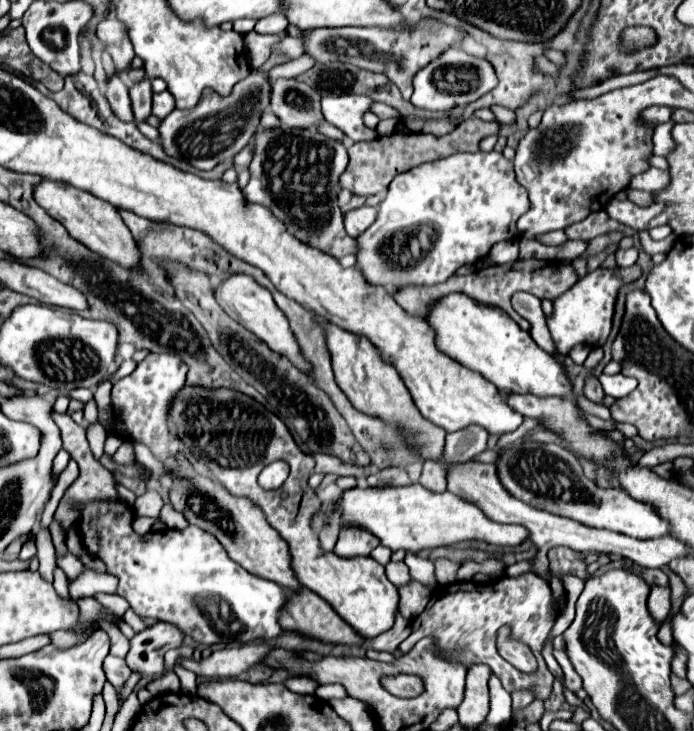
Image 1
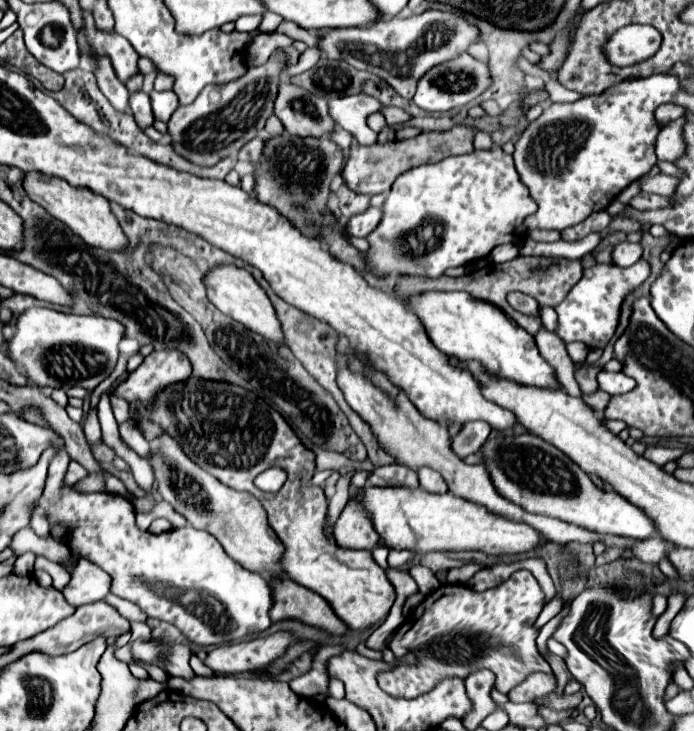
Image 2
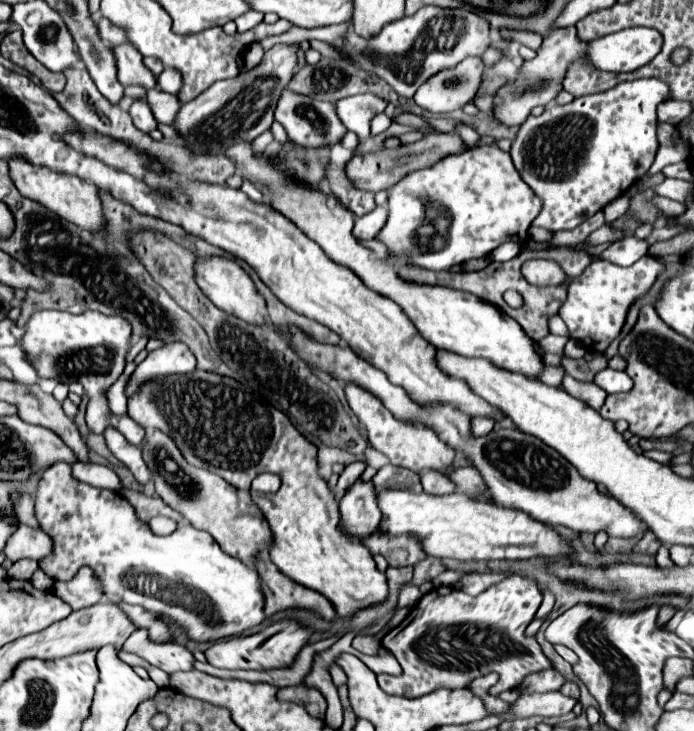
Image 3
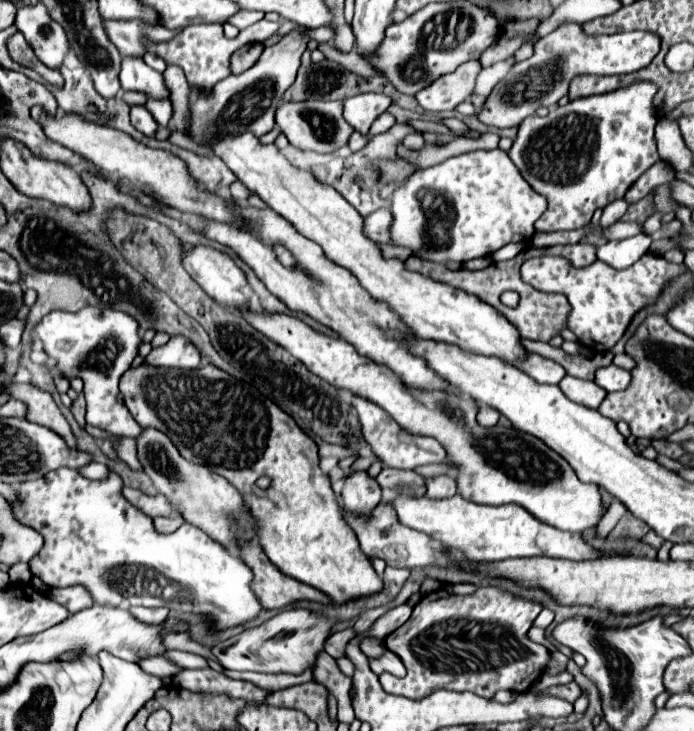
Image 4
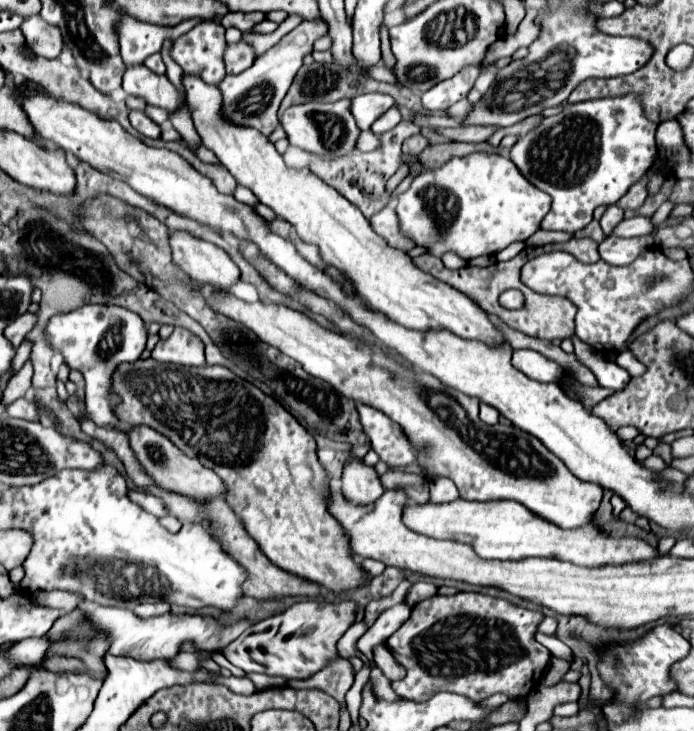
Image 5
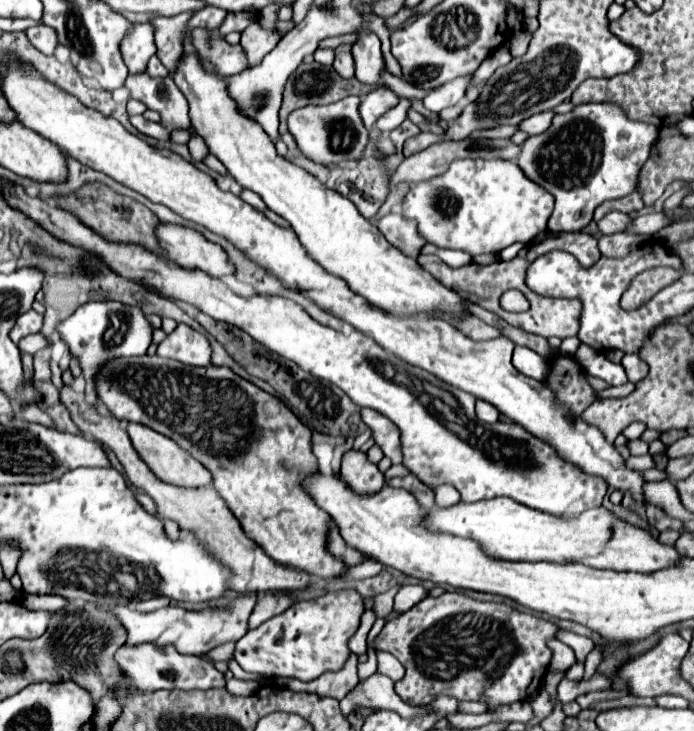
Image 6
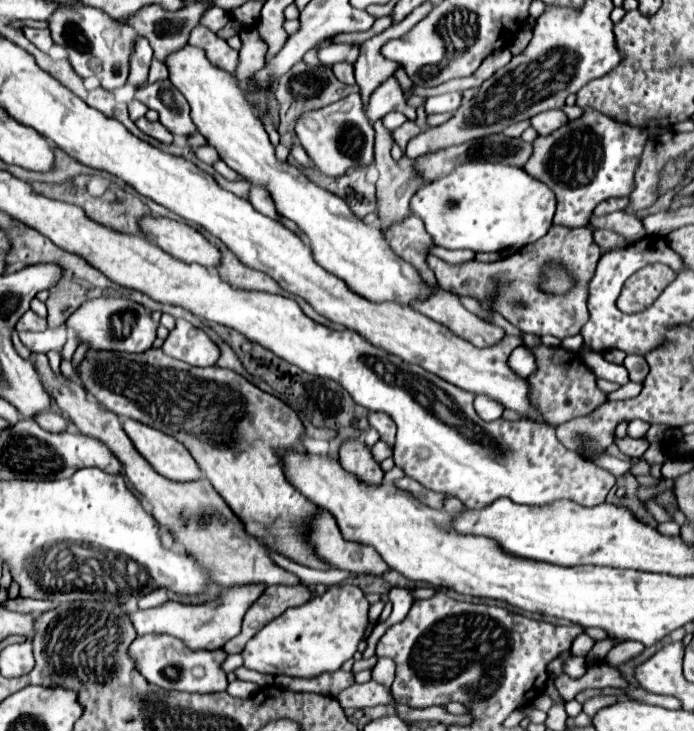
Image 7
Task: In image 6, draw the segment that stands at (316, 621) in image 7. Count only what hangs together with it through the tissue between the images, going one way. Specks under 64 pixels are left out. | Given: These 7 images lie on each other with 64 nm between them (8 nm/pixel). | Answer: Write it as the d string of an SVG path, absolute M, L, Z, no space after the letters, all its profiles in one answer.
M354 588L328 592L316 600L292 604L286 612L250 630L236 644L234 660L246 670L262 676L290 676L298 680L314 680L324 672L334 672L344 666L352 654L348 648L350 638L360 626L364 614L362 596Z

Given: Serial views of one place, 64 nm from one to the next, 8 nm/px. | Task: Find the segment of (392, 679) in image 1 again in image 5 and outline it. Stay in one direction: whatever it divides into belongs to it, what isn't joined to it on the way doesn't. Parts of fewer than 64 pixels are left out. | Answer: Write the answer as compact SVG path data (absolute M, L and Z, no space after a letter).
M472 592L426 598L386 640L392 656L408 672L404 680L392 682L392 688L400 698L412 702L424 702L436 690L462 694L474 702L498 692L510 700L524 698L552 658L534 638L542 618L540 612L518 608L508 600Z

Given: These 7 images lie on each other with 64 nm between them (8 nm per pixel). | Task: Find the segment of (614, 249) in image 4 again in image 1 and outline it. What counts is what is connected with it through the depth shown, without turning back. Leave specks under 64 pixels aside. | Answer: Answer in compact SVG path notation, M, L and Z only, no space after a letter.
M628 248L628 250L616 250L616 264L618 266L632 266L638 260L638 248Z

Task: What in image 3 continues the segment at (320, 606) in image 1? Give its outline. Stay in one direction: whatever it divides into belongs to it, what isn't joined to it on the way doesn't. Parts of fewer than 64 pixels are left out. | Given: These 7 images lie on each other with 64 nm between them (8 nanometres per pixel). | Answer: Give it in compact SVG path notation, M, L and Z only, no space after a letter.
M260 552L260 560L256 560L256 570L260 574L260 588L264 592L264 614L272 616L276 612L288 608L310 608L324 618L332 620L336 610L332 602L312 588L306 588L288 576L284 576L268 558L266 552Z

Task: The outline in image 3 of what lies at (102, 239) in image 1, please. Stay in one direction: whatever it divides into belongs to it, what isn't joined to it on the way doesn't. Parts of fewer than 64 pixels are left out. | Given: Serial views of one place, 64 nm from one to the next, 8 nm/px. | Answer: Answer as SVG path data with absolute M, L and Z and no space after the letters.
M8 158L8 170L12 176L12 182L16 184L18 192L30 200L36 200L62 216L68 222L74 222L76 226L98 234L104 228L104 216L100 198L94 184L88 184L88 180L76 180L76 176L64 176L64 172L52 172L44 166L32 166L22 158Z

